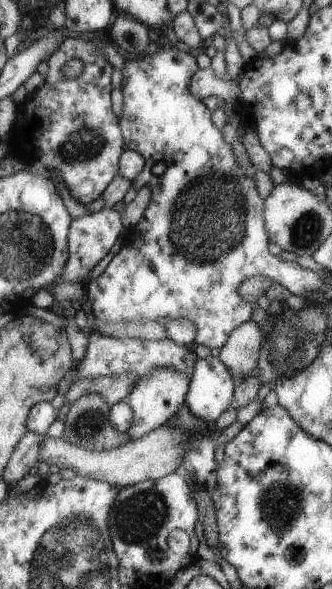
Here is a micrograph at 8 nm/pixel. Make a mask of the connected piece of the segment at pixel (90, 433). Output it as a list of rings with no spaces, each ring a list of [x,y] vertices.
[[[87,394],[70,405],[63,437],[91,451],[109,451],[133,440],[113,427],[111,406],[101,394]]]

